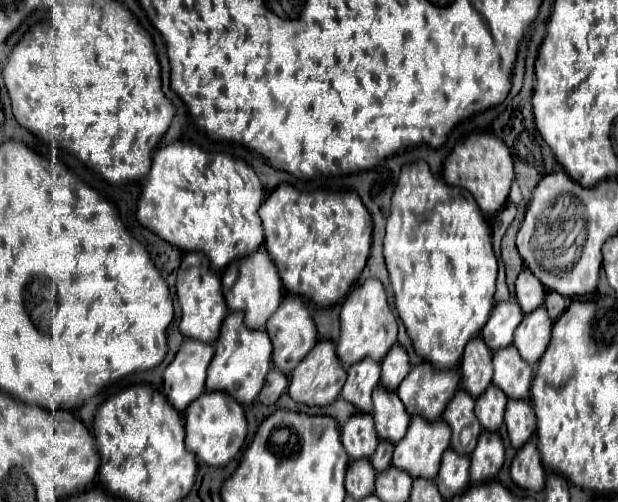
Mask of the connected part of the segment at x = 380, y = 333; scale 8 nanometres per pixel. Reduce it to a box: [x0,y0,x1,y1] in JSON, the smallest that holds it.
[335,279,397,367]

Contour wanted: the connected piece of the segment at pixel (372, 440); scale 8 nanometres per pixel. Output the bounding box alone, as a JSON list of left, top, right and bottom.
[341,413,379,461]

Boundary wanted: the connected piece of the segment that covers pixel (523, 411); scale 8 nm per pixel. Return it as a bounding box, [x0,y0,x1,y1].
[505,399,537,449]

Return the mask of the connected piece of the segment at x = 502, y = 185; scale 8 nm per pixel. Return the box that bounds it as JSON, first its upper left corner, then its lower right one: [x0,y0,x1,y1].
[443,133,513,215]

